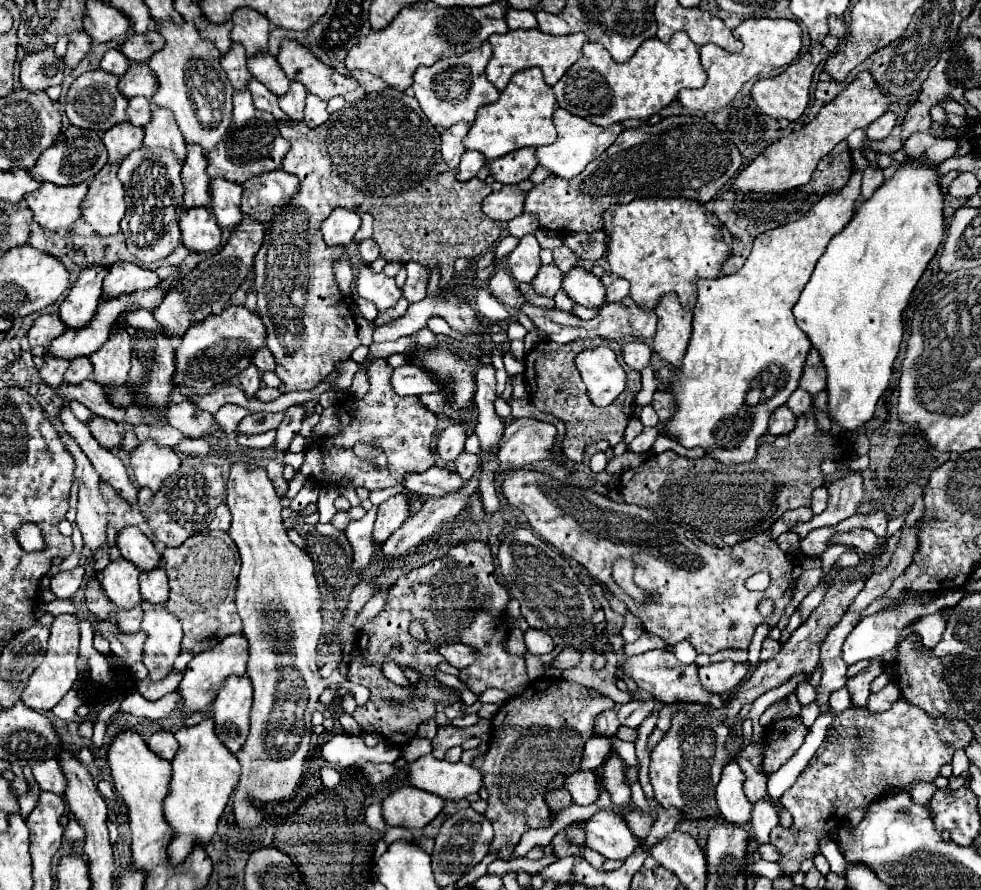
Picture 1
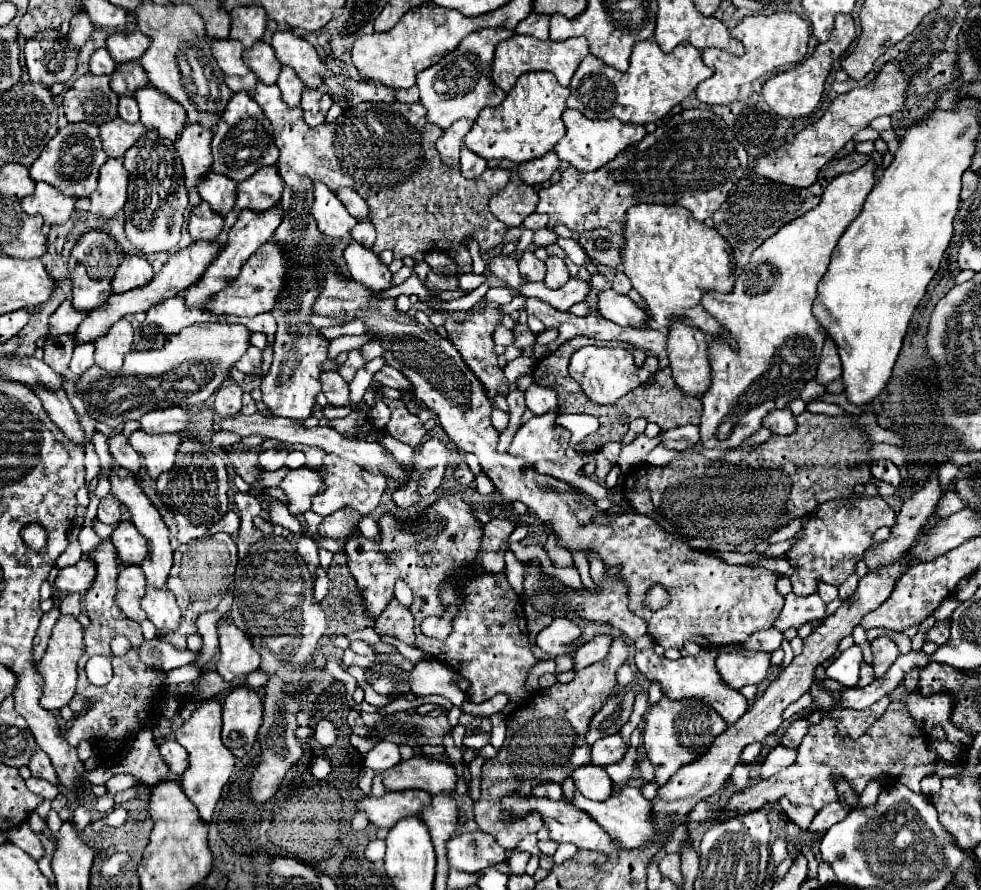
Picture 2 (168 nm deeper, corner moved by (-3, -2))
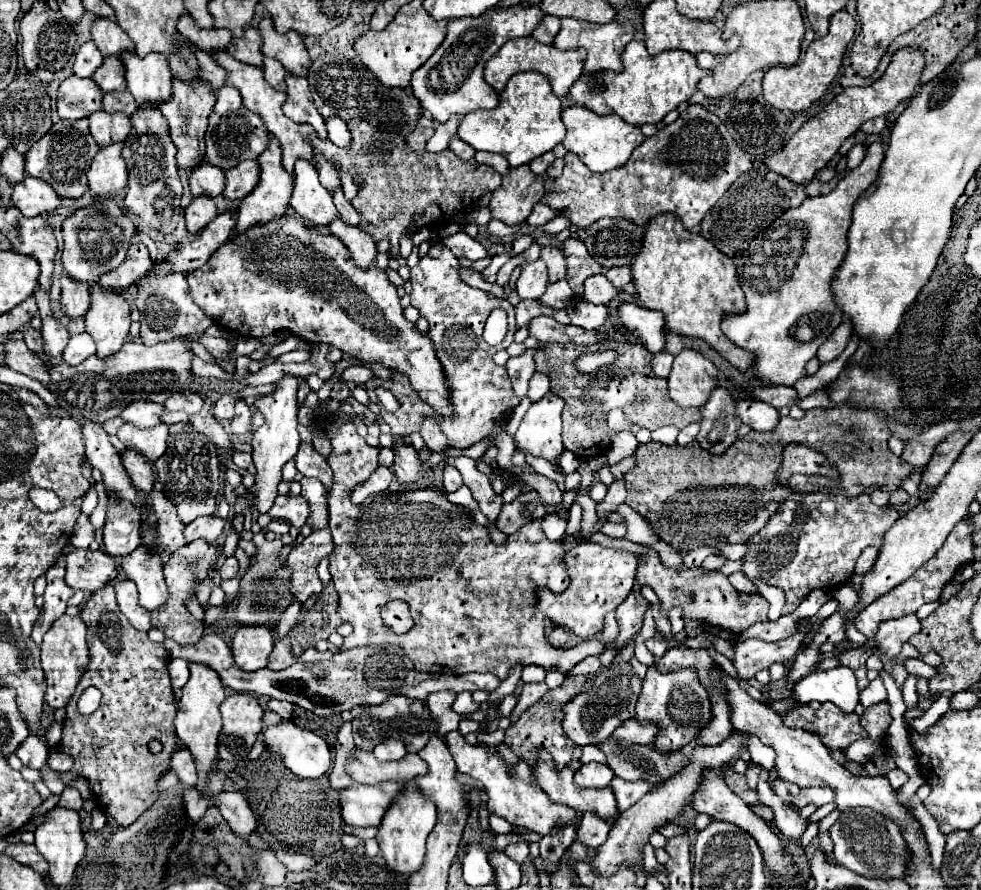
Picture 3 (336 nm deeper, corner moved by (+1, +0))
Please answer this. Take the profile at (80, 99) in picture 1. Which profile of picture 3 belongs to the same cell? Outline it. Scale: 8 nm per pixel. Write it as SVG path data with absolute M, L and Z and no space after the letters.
M71 75L59 85L57 113L61 119L77 121L103 109L101 99L103 99L103 91L99 91L93 79L79 79Z

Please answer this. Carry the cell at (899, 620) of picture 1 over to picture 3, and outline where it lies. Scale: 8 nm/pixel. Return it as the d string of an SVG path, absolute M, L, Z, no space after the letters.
M833 667L827 671L813 671L793 685L791 697L795 705L811 701L831 701L843 713L853 713L859 703L859 687L851 669Z

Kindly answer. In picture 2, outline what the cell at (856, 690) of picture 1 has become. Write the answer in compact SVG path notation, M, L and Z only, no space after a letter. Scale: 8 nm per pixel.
M877 637L877 639L871 641L871 651L873 651L875 677L879 679L879 677L883 677L887 673L887 669L899 657L899 649L889 637Z

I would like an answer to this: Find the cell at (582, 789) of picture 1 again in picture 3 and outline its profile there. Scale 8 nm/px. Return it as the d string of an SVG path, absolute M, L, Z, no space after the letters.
M603 763L581 765L575 773L575 783L581 787L607 787L613 779L613 771Z

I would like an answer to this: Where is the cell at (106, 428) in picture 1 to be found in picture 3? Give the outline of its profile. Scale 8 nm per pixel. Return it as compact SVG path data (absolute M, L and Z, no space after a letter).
M127 449L121 455L121 459L123 459L123 465L125 465L133 485L137 489L141 489L143 493L149 493L153 489L153 483L155 483L153 465L147 459L143 459L143 455L139 455L137 451L131 451L131 449Z

